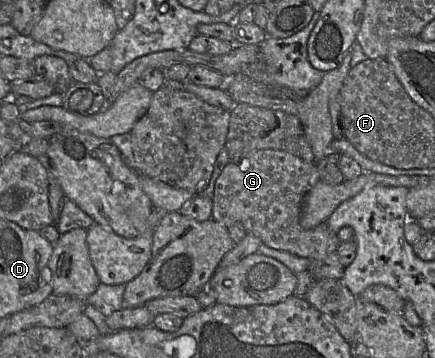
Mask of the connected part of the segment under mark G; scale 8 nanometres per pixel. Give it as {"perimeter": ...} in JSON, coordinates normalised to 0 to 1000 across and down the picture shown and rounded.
{"perimeter":[[[637,416],[577,422],[545,455],[529,450],[513,466],[492,514],[485,612],[522,637],[540,623],[554,623],[568,651],[582,651],[595,662],[607,684],[706,721],[715,732],[708,757],[720,779],[738,779],[738,740],[756,709],[772,704],[782,670],[775,654],[756,640],[752,620],[743,620],[717,640],[699,640],[690,628],[699,553],[733,503],[736,489],[729,464],[671,427]]]}

